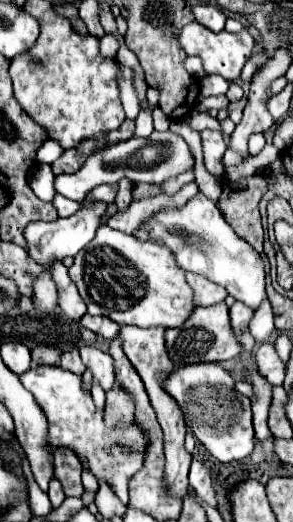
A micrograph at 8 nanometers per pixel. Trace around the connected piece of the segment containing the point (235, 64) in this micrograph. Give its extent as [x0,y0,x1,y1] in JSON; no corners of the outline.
[179,21,255,81]

